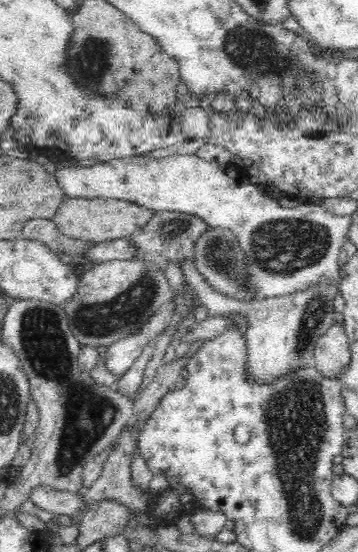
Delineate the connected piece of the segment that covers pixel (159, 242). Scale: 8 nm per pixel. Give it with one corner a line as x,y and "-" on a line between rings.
178,211
156,212
152,220
144,225
143,229
132,233
129,238
139,249
139,257
136,257
136,259
151,261
166,271
168,261
176,261
181,266
184,259
194,259
194,243
207,227
206,221
194,214
180,213

